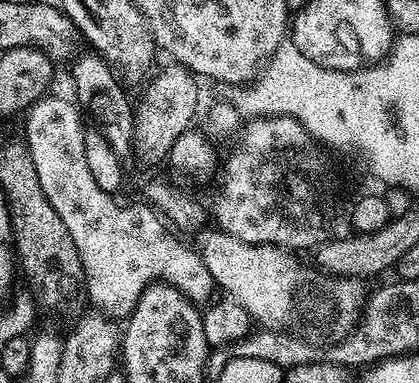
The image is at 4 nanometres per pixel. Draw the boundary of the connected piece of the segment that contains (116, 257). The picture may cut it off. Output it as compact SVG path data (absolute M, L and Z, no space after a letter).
M47 95L30 106L24 117L24 140L48 203L64 219L64 227L68 227L68 235L76 243L86 276L84 293L89 304L91 301L94 304L91 306L107 318L129 318L140 295L153 281L175 285L195 303L209 302L210 292L215 292L216 286L200 253L166 230L167 222L153 205L117 205L115 198L92 179L88 159L84 159L87 126L82 125L79 106L70 101Z

